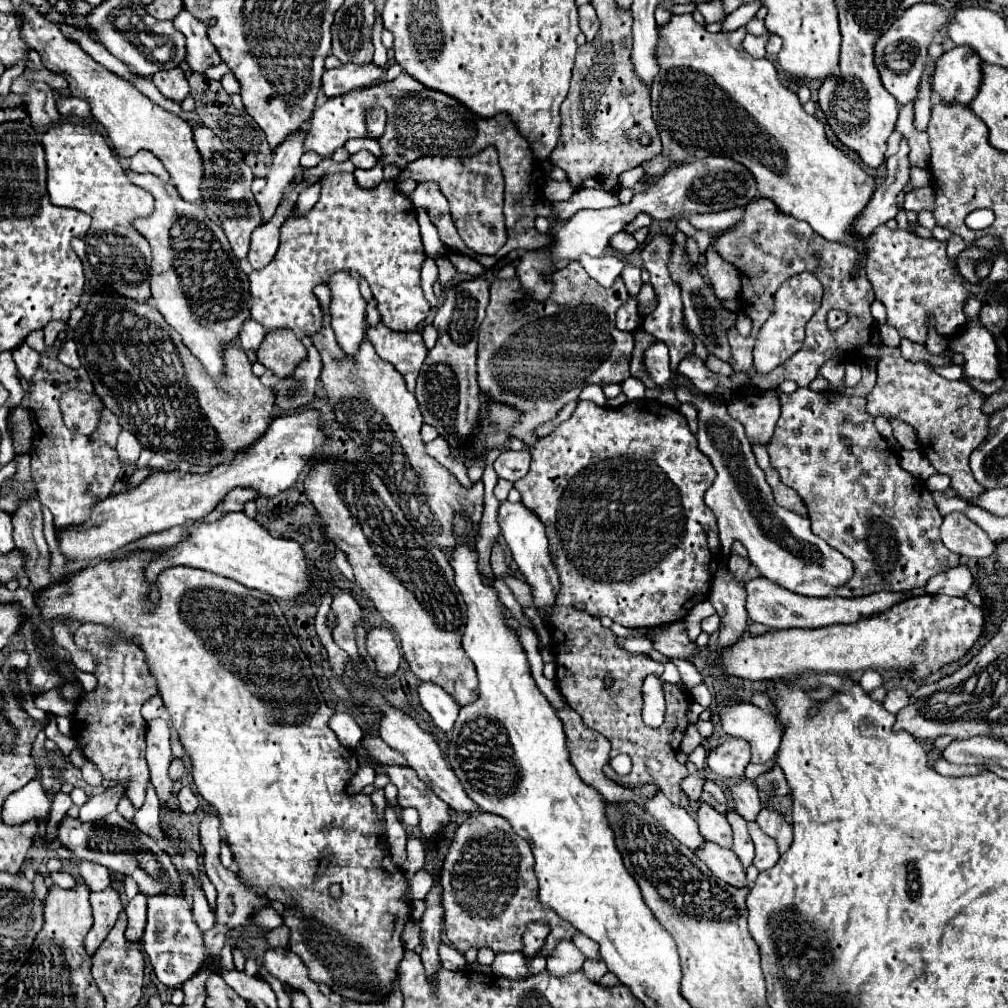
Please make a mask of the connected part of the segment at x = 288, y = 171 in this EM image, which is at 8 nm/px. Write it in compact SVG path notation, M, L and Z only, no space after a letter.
M305 131L291 135L273 153L275 159L273 159L273 167L267 175L267 185L261 193L255 195L255 203L259 203L259 209L261 209L261 225L273 217L277 205L281 203L283 193L287 191L287 185L295 177L295 169L299 167L299 159L303 155L305 135L307 135Z

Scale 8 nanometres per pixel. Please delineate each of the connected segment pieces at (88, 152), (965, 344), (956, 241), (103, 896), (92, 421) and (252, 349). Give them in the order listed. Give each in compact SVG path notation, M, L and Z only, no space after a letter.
M61 123L51 127L47 133L43 133L43 149L45 149L45 159L47 159L47 193L51 203L61 205L61 207L75 207L83 213L91 215L91 227L89 227L89 235L83 237L83 241L75 243L75 251L79 255L79 259L83 261L85 267L85 277L89 281L91 291L115 291L117 295L129 297L129 299L137 299L147 303L149 299L149 283L141 283L145 279L149 279L149 263L147 259L151 257L151 249L147 239L143 239L133 227L131 227L131 219L135 217L145 217L153 211L153 197L133 185L125 171L119 165L117 155L111 151L111 147L105 143L105 139L101 137L101 133L89 129L89 127L81 127L75 123Z
M971 299L965 305L965 313L971 317L971 327L959 335L957 341L949 341L949 351L959 353L965 357L963 365L963 376L966 378L983 379L983 381L993 381L999 377L999 363L997 363L997 351L995 351L995 341L987 333L983 325L979 325L977 315L979 315L981 303L979 299Z
M951 235L947 243L949 243L949 245L947 245L947 253L949 253L951 259L957 259L957 255L959 255L963 249L967 249L967 243L963 243L963 239L959 239L957 235Z
M107 887L105 891L99 891L99 893L91 893L91 909L93 909L95 923L85 937L85 951L93 957L95 951L99 949L99 945L103 943L103 939L113 929L117 915L123 911L121 895L111 887Z
M65 391L59 405L65 425L81 435L91 435L99 427L101 411L105 409L105 403L97 395L81 391Z
M253 319L247 321L247 323L243 325L243 331L239 333L241 347L243 347L243 351L247 353L247 357L249 357L251 363L257 361L257 349L259 349L259 345L261 345L263 337L265 337L263 327L259 327L259 323L255 323Z

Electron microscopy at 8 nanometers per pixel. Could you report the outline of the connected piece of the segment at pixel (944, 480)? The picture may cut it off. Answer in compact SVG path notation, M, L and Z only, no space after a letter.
M937 473L937 475L929 477L927 487L929 487L929 489L933 489L933 491L945 491L947 487L951 487L951 481L949 481L949 477L947 477L947 475Z

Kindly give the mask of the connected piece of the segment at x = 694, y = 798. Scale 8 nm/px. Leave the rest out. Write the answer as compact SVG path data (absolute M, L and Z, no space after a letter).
M699 773L687 775L685 779L681 781L681 789L683 789L683 793L687 795L687 799L689 799L691 803L697 803L697 801L699 801L703 783L705 783L705 781L699 777Z

